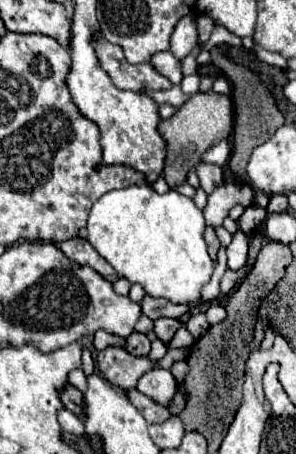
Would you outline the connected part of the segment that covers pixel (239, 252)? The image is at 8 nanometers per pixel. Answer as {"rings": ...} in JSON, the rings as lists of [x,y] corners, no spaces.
{"rings":[[[237,231],[233,235],[233,241],[231,245],[227,247],[227,267],[231,271],[239,271],[245,267],[245,261],[247,261],[247,245],[249,245],[249,239],[245,233]]]}

